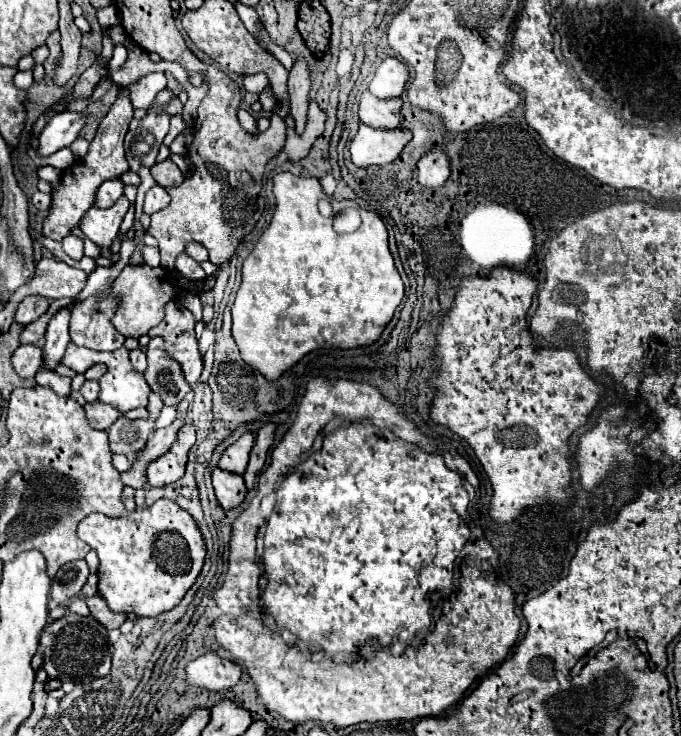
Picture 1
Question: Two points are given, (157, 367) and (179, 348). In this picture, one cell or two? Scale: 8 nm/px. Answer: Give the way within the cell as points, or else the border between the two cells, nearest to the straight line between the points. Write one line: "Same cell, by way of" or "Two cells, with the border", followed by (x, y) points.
Two cells, with the border (152, 337), (162, 336), (164, 338), (165, 349), (167, 349), (169, 357), (180, 363), (184, 371), (184, 378), (191, 385)

